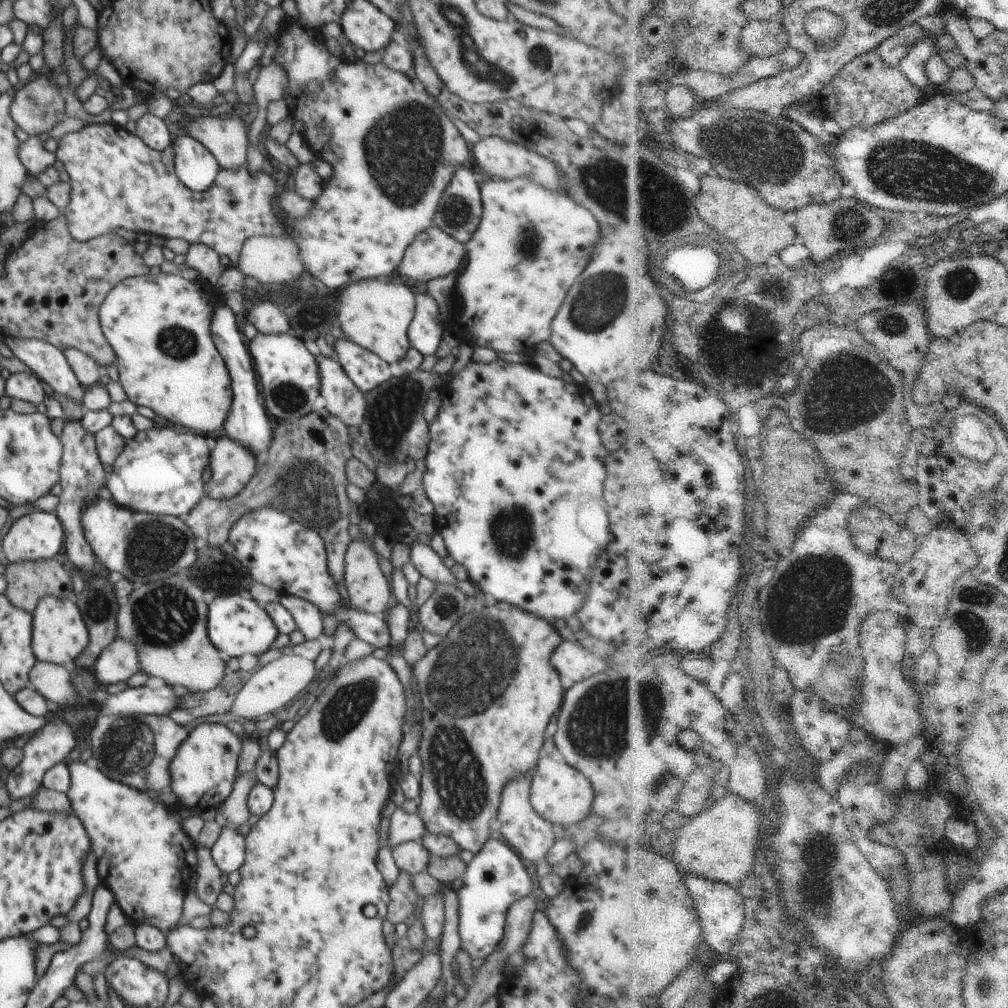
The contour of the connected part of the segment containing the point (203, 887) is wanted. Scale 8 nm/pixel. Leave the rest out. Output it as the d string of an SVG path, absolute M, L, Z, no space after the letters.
M201 843L195 846L198 855L198 864L195 870L198 873L197 885L195 887L196 896L204 904L214 906L216 898L222 891L222 872L212 860L211 849L202 847Z

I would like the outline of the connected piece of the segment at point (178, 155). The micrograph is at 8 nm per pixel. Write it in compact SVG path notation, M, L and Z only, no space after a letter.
M192 134L177 136L172 143L175 171L180 182L193 191L203 191L214 184L220 169L217 158Z

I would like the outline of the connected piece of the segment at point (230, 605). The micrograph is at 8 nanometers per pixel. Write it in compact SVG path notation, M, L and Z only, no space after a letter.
M247 593L210 596L207 631L212 644L226 660L242 655L261 656L270 648L279 633L270 615Z

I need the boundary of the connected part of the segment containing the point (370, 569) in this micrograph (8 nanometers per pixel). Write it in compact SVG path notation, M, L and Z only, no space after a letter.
M351 542L349 544L345 554L344 586L346 586L346 592L348 592L348 600L353 607L356 607L359 611L383 615L390 605L393 593L370 544L372 542Z

